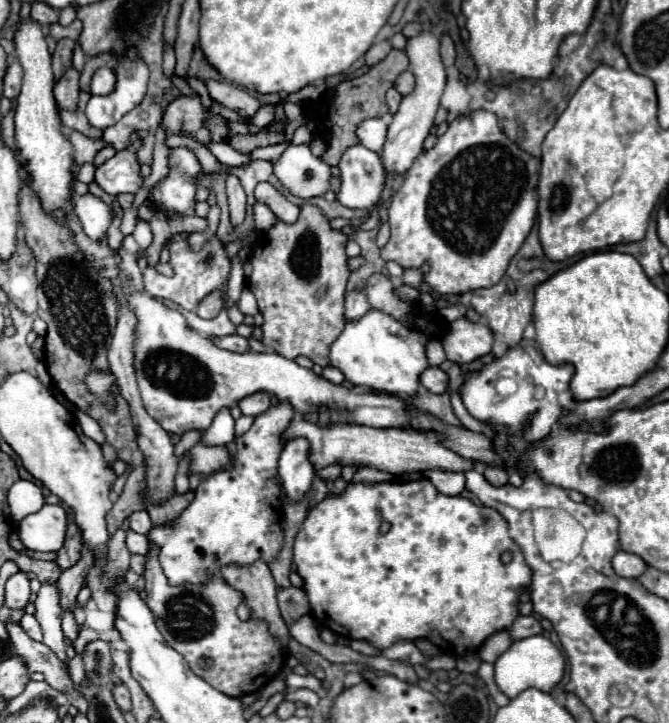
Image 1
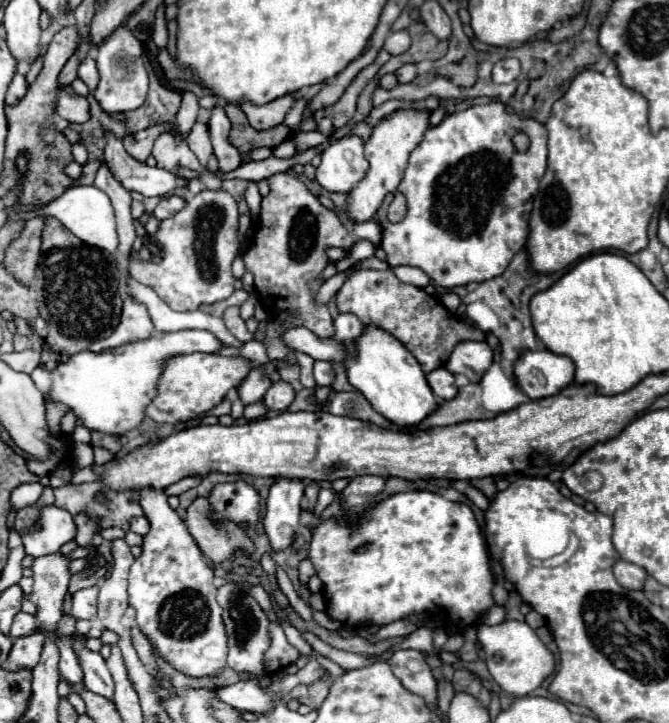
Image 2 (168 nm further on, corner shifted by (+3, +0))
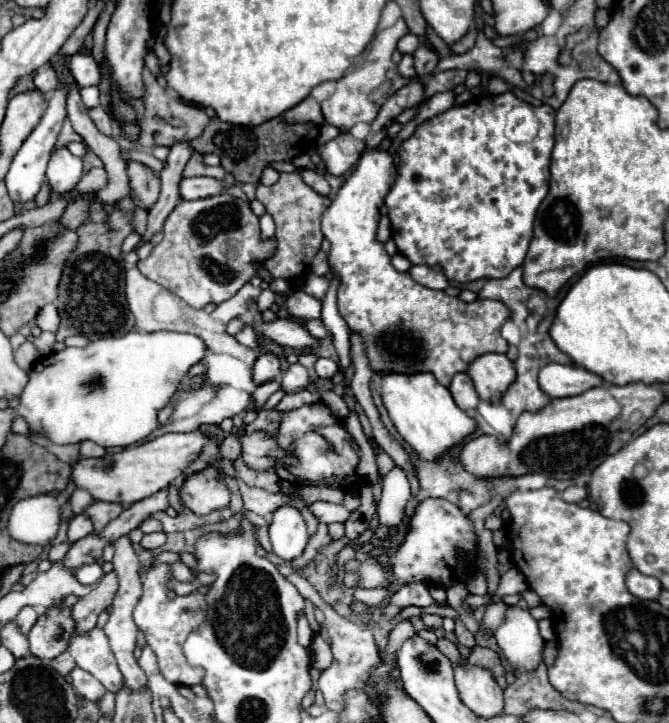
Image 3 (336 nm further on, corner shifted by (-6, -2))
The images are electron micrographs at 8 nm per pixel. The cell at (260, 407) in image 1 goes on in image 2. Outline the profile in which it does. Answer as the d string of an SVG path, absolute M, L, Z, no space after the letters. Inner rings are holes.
M257 367L239 385L239 399L243 401L243 405L259 403L269 387L271 387L271 379L269 379L267 371L261 369L261 367Z

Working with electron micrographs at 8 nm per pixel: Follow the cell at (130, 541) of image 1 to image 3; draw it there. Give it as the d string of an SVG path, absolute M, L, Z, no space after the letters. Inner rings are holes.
M150 533L150 535L144 535L142 547L148 551L154 551L154 549L162 547L164 541L166 541L166 533Z

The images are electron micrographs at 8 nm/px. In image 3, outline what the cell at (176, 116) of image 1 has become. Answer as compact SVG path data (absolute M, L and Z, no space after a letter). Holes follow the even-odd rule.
M128 163L128 177L130 177L130 189L132 195L146 207L152 209L160 195L160 177L150 167L142 163Z

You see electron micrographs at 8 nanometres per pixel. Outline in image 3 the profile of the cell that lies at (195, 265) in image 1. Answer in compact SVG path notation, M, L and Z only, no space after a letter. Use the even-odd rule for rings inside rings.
M228 193L196 201L178 201L162 233L162 243L154 247L148 259L138 261L138 269L196 309L230 299L256 275L264 259L272 257L276 247L274 237L260 237L260 219L252 213L250 205Z

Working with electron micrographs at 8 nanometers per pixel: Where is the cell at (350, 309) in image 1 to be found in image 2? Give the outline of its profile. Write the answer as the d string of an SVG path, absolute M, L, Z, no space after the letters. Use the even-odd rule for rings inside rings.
M339 313L335 319L335 337L353 351L353 341L363 333L363 323L353 313Z

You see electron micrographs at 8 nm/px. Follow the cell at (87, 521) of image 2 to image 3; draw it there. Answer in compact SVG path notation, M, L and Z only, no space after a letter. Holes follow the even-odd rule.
M94 501L94 503L86 509L88 517L90 517L92 523L94 523L96 533L102 531L102 529L104 529L114 517L118 517L122 511L124 511L124 505L120 505L120 503L104 503L104 501Z

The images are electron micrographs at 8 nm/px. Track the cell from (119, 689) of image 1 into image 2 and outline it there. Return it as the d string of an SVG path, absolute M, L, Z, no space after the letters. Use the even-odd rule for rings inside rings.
M83 647L79 653L79 663L81 663L83 675L85 675L85 679L83 679L85 689L111 699L113 691L115 691L115 681L105 665L105 659L99 653Z

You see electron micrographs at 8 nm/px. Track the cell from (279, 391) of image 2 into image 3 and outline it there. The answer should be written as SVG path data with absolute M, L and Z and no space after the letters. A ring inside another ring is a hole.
M292 363L292 365L282 373L282 379L280 379L282 389L284 389L286 393L296 393L298 389L306 387L308 381L310 381L310 379L308 379L308 371L306 371L300 363Z

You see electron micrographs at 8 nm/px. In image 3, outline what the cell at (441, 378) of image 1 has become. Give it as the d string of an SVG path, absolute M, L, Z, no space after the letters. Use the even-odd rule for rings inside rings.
M466 373L454 375L452 385L450 385L450 393L452 393L456 405L458 405L462 411L476 409L478 403L480 403L480 397L478 397L478 393L476 393L476 389L474 389L474 383L472 383L472 379L470 379Z

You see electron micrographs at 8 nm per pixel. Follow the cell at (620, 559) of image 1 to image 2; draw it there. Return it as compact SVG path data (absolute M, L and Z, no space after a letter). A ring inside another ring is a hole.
M619 559L613 565L613 573L615 573L615 579L621 583L621 587L625 587L625 589L641 589L643 581L647 577L647 571L643 567L629 563L625 559Z

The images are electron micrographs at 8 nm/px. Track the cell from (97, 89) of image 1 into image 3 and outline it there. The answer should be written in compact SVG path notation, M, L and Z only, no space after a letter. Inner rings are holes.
M76 53L70 57L70 73L76 79L78 87L88 87L88 85L98 85L100 83L100 69L92 55Z

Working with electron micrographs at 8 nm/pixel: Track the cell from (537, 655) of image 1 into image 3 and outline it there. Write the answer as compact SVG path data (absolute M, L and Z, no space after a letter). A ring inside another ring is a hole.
M510 605L506 609L504 621L494 631L500 649L506 659L518 671L532 671L542 659L544 639L540 637L538 623L528 609Z

